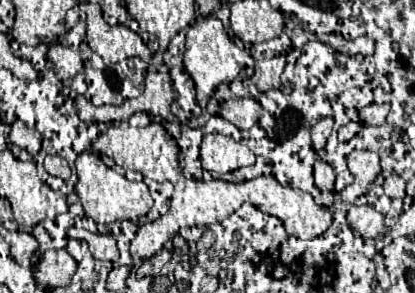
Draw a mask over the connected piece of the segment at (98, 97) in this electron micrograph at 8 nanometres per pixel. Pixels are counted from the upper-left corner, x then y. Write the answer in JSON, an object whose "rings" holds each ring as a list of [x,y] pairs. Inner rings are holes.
{"rings":[[[93,53],[93,56],[84,62],[83,72],[69,79],[70,87],[76,87],[76,93],[84,95],[96,106],[119,106],[126,99],[122,98],[121,85],[111,86],[108,83],[106,69],[103,59]]]}

